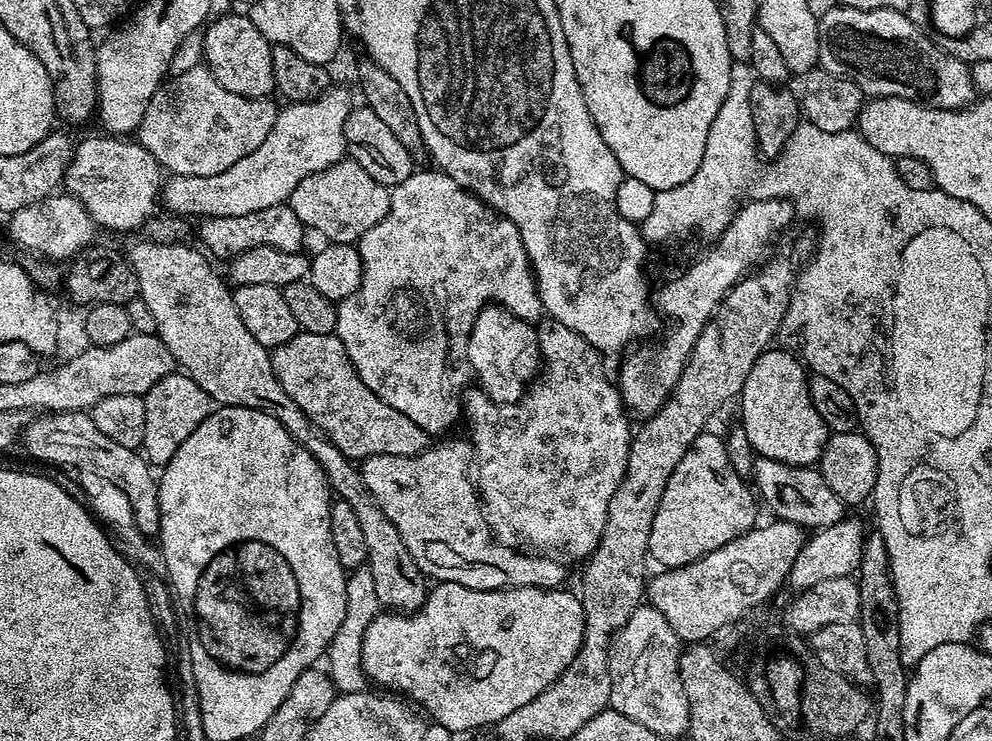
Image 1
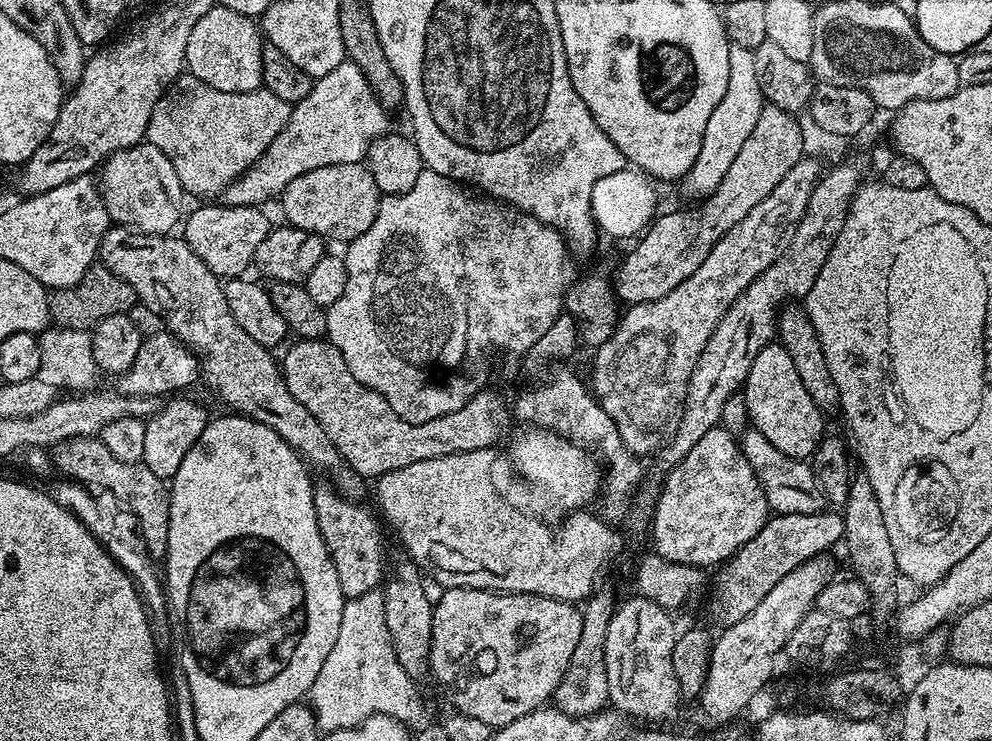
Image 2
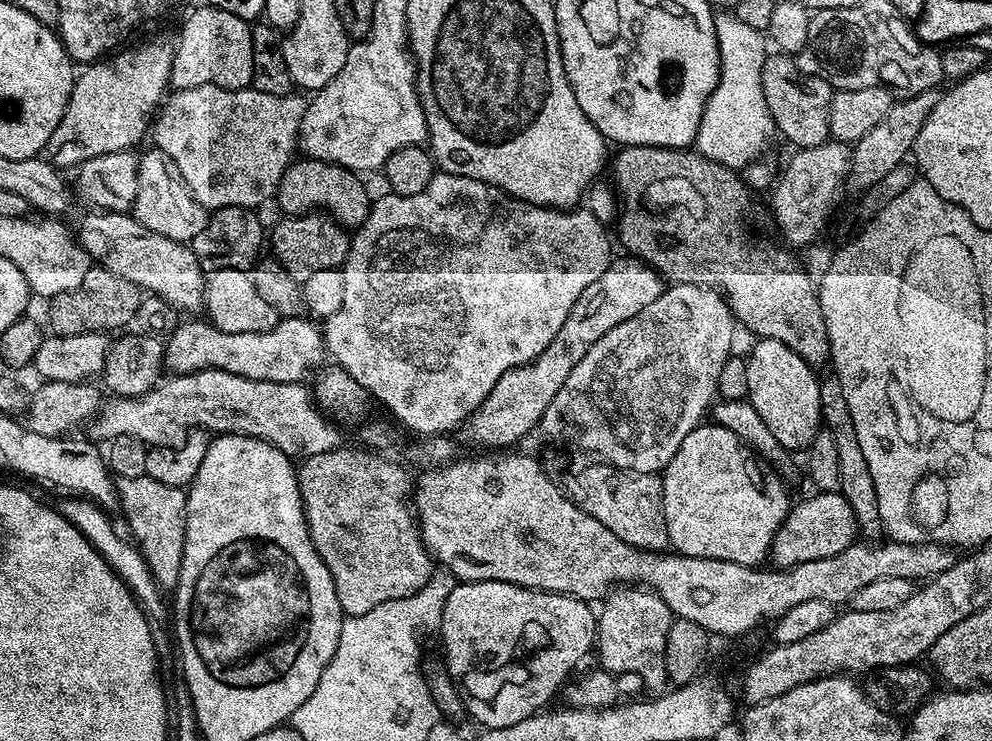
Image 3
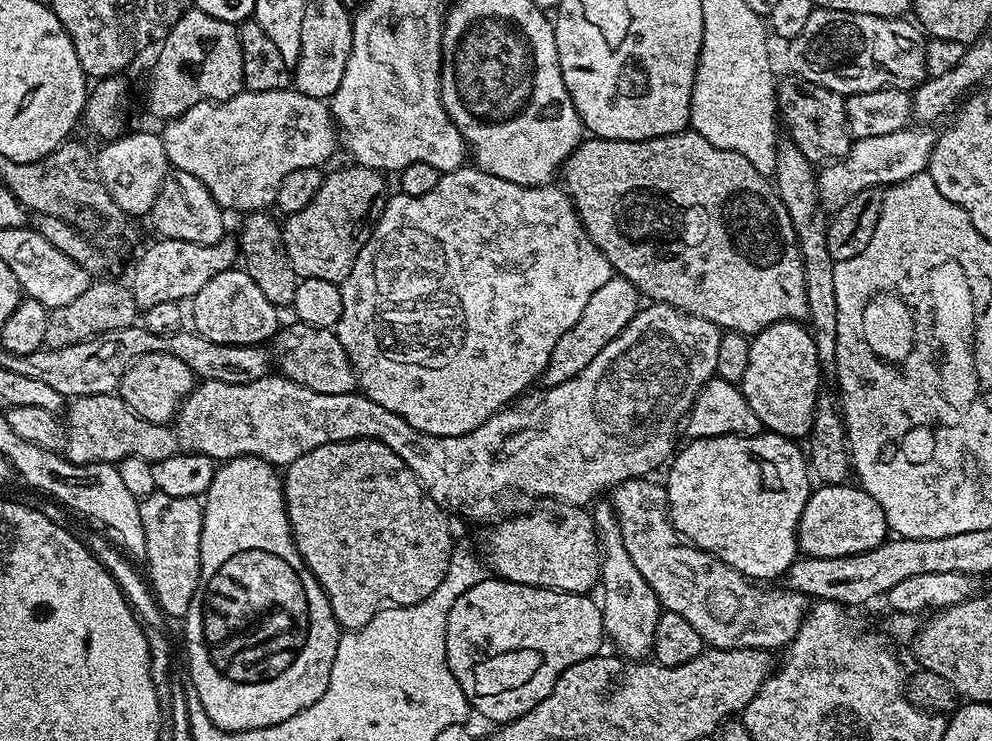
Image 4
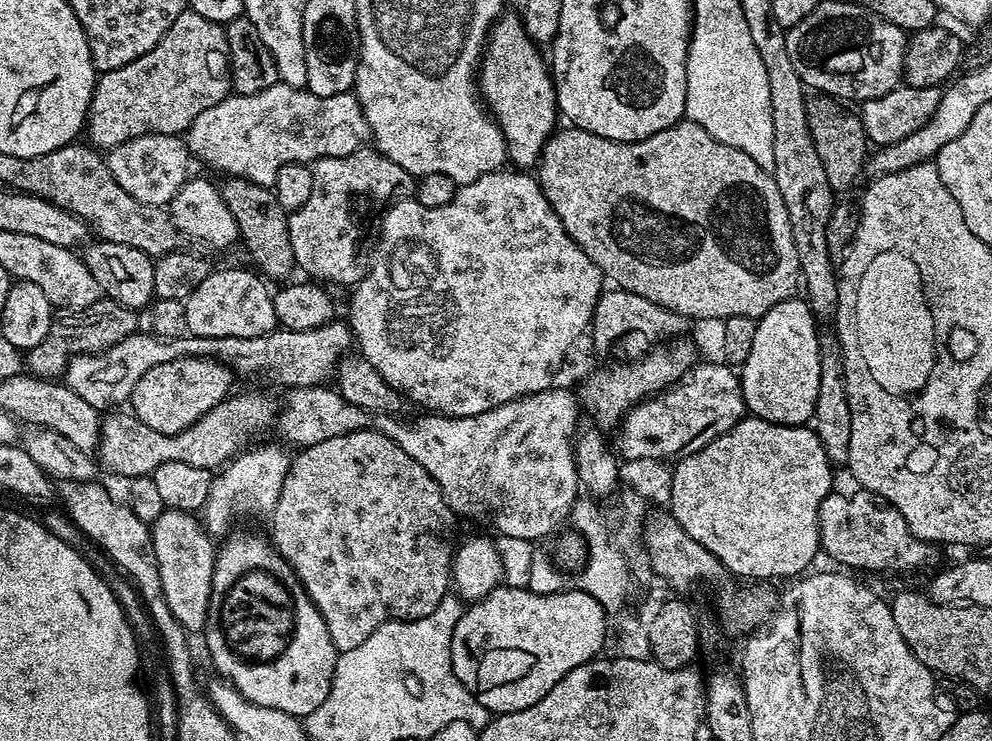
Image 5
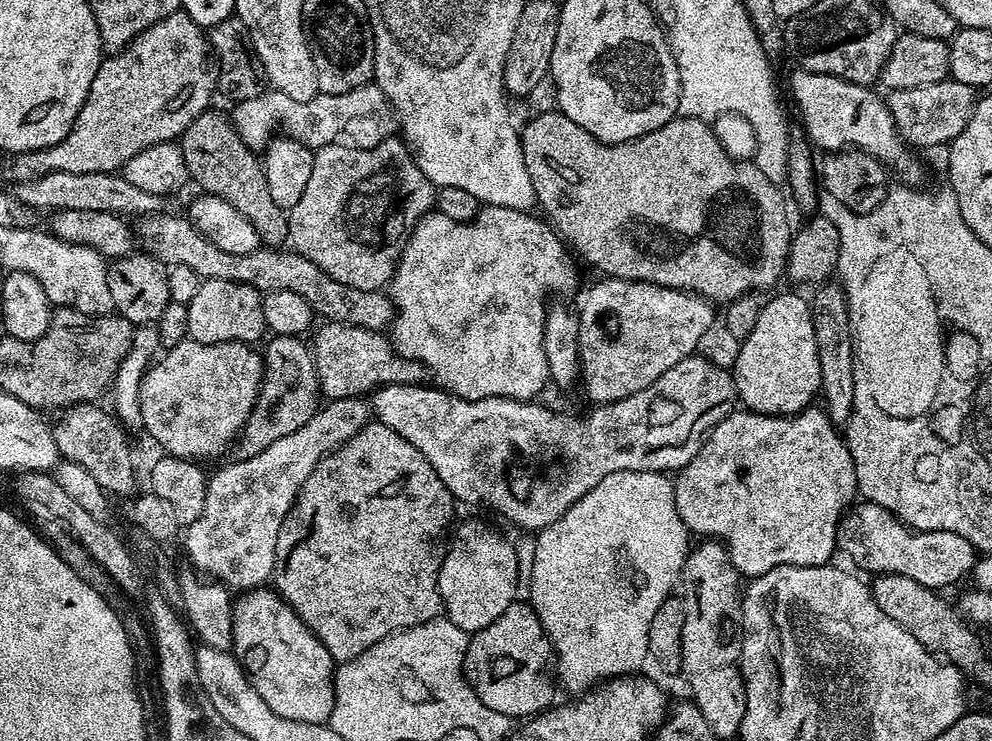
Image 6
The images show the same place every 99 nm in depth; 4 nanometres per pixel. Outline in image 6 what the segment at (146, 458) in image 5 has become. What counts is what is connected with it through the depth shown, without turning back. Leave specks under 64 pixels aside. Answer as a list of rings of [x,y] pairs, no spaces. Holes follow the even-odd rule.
[[[272,336],[269,341],[268,349],[262,352],[264,380],[260,383],[260,393],[248,421],[230,449],[232,460],[262,454],[262,450],[278,438],[294,434],[318,409],[316,396],[321,395],[320,380],[316,376],[316,360],[309,345],[304,345],[305,341],[295,336]]]

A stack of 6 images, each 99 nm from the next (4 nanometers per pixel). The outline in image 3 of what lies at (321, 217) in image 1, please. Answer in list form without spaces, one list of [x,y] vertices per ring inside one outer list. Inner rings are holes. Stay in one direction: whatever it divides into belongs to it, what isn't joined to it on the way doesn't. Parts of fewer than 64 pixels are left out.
[[[296,158],[282,174],[276,188],[275,203],[280,203],[281,213],[288,216],[303,216],[313,210],[319,210],[348,230],[355,230],[368,217],[370,199],[359,175],[340,168],[336,164],[327,164],[324,160]]]

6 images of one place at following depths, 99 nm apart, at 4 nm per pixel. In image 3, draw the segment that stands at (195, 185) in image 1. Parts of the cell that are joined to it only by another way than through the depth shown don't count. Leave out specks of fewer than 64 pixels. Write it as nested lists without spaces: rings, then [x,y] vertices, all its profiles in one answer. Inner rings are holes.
[[[377,2],[374,6],[374,22],[367,36],[349,47],[342,70],[333,80],[307,101],[300,123],[298,148],[305,157],[336,164],[350,172],[365,174],[383,169],[384,163],[403,148],[423,145],[428,138],[428,123],[416,92],[416,65],[409,51],[406,33],[408,19],[403,11],[392,4]]]

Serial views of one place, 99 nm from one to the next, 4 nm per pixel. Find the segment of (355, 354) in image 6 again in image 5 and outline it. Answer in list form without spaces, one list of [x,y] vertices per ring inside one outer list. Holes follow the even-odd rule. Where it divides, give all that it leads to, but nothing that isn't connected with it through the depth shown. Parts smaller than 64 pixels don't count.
[[[344,322],[318,326],[314,330],[277,327],[275,332],[267,332],[258,338],[202,338],[189,334],[182,338],[161,340],[152,332],[134,331],[105,352],[73,356],[64,368],[62,380],[70,390],[74,390],[74,394],[78,394],[78,398],[90,402],[90,406],[98,410],[116,410],[119,404],[127,405],[131,401],[134,386],[138,384],[138,378],[146,374],[146,370],[154,370],[154,366],[162,362],[174,362],[183,356],[219,360],[231,368],[237,377],[256,380],[259,376],[269,376],[293,389],[327,385],[333,379],[338,361],[349,355],[353,348],[352,330]]]

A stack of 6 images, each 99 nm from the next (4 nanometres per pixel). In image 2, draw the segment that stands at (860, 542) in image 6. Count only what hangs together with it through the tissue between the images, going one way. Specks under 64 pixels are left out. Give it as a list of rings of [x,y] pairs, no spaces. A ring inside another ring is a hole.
[[[825,510],[818,514],[782,514],[781,516],[769,515],[768,521],[762,526],[762,530],[758,530],[758,534],[754,538],[750,538],[750,542],[746,542],[746,546],[742,546],[729,560],[725,560],[719,565],[716,576],[716,589],[712,592],[712,616],[716,620],[721,620],[721,625],[727,626],[734,624],[739,620],[746,618],[746,614],[754,609],[754,606],[761,602],[762,598],[783,577],[795,570],[798,566],[802,566],[808,559],[827,553],[830,549],[838,545],[844,539],[844,524],[841,513],[836,510]]]

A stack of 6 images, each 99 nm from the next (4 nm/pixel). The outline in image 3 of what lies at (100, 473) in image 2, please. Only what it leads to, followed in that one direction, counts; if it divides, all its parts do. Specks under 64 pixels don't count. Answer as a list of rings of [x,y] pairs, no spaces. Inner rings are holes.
[[[146,475],[126,477],[118,484],[118,508],[124,511],[129,526],[133,528],[131,539],[138,545],[138,551],[144,557],[152,579],[164,590],[175,589],[178,582],[187,501],[184,488],[171,488],[162,482],[154,482],[154,478]]]

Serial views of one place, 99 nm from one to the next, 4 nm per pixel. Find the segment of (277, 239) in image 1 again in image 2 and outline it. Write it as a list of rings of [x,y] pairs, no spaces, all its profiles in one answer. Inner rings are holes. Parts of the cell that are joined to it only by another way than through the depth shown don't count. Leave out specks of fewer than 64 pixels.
[[[204,202],[201,208],[185,215],[182,220],[182,239],[191,246],[194,254],[202,258],[206,267],[221,278],[240,278],[247,268],[253,267],[258,246],[268,236],[268,216],[259,207],[230,206],[223,202]]]

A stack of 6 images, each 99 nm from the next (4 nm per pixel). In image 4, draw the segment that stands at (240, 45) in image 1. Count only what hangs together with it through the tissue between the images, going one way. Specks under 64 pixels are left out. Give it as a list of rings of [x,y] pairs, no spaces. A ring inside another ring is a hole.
[[[198,7],[184,12],[159,45],[160,53],[152,64],[148,89],[144,92],[149,114],[167,122],[203,100],[229,100],[245,91],[242,46],[238,46],[236,30],[237,25],[222,22],[222,18],[210,18]]]

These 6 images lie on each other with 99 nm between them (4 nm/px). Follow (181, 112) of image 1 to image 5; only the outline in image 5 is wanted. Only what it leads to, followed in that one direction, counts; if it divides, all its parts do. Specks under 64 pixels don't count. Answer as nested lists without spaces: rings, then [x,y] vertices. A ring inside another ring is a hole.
[[[277,82],[258,94],[238,96],[230,94],[222,102],[202,110],[186,133],[188,151],[193,157],[205,160],[212,168],[224,172],[225,177],[246,178],[255,184],[275,185],[278,170],[287,164],[311,165],[323,156],[345,156],[365,147],[369,139],[368,123],[362,106],[352,92],[333,96],[319,96],[302,88],[291,88]]]

